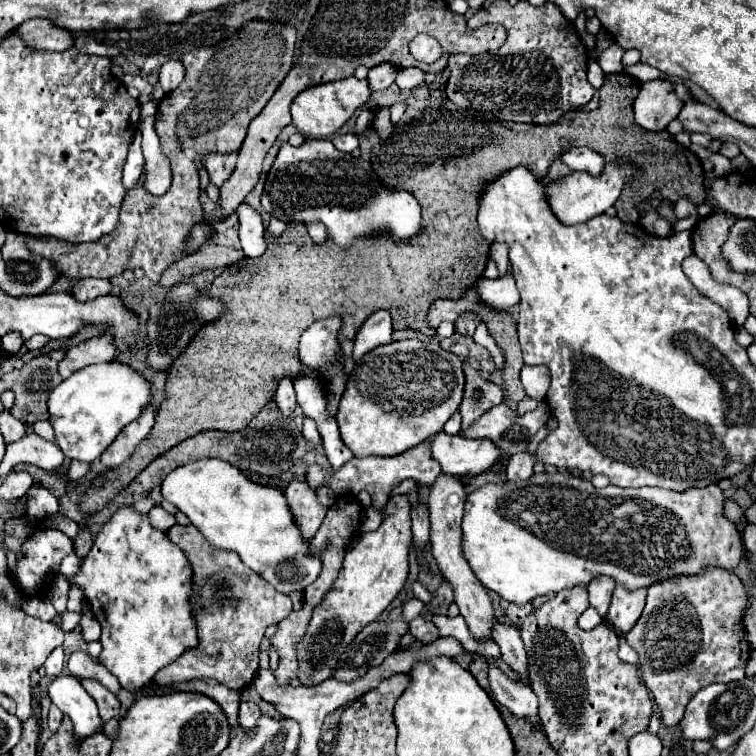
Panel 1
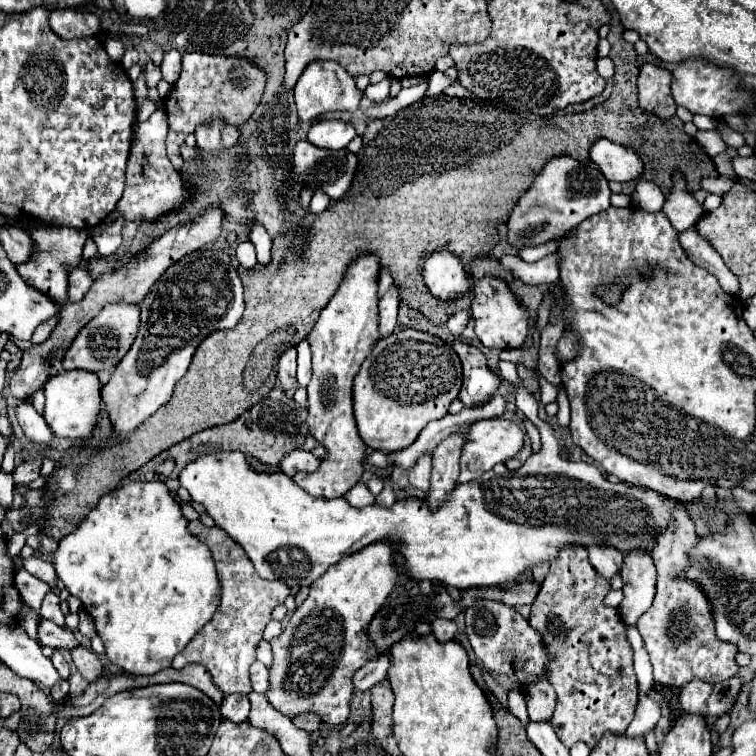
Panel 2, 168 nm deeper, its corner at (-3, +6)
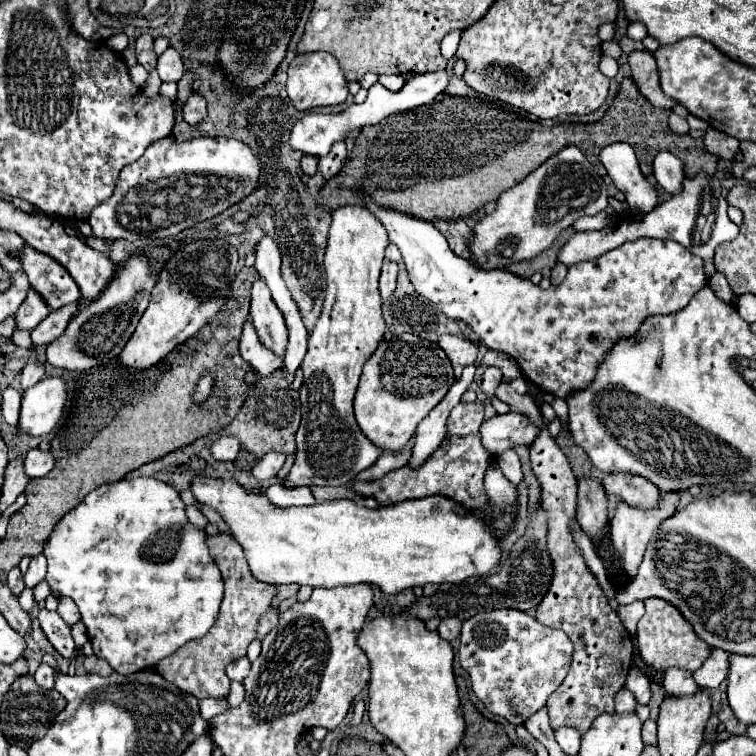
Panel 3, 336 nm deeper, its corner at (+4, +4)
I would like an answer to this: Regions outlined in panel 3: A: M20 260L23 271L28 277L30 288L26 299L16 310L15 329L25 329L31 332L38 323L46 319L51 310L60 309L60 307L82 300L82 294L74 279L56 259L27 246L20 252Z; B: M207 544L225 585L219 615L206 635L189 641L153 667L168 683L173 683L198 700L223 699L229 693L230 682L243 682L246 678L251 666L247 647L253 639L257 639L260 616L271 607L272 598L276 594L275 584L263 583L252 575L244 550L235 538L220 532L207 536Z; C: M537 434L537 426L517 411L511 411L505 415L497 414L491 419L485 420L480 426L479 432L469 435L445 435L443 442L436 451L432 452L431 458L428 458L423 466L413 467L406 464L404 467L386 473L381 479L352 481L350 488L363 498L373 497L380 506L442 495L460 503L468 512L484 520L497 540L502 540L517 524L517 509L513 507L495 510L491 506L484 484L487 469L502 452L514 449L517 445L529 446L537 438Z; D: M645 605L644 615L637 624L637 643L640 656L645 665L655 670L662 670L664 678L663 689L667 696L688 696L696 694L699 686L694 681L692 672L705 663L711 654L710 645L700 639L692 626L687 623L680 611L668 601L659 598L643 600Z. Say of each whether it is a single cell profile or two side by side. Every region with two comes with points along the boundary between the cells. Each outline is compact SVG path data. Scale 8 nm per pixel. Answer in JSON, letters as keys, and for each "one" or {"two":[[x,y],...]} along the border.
{"A":{"two":[[30,288],[42,298],[51,309]]},"B":{"two":[[246,656],[238,657],[224,668],[226,676],[231,681]]},"C":{"two":[[479,432],[481,444],[495,459]]},"D":{"two":[[663,671],[670,666],[679,666],[691,672]]}}

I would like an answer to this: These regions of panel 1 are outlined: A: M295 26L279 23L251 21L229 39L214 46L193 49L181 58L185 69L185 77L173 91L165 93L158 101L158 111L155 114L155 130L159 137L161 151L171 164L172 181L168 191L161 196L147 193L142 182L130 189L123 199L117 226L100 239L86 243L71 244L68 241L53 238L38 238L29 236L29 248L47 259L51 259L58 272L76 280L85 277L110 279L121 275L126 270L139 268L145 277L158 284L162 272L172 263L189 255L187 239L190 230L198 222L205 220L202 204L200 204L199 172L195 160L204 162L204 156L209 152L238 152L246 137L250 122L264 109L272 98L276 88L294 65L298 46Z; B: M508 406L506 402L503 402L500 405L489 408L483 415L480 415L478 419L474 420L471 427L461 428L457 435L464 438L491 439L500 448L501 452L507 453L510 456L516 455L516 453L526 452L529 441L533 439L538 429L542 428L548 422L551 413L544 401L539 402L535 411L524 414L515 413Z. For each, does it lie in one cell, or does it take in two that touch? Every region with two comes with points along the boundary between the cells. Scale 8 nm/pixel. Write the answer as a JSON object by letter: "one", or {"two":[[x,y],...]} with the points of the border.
{"A":"one","B":"one"}

